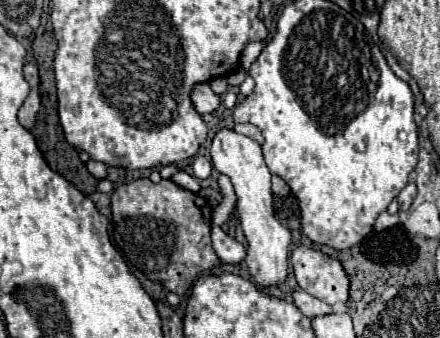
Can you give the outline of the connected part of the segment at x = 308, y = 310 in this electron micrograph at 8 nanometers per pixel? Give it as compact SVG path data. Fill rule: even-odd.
M298 290L294 292L294 304L300 308L300 312L306 316L306 318L316 318L316 316L324 316L324 314L332 314L332 306L324 304L322 300L306 294L304 290Z

